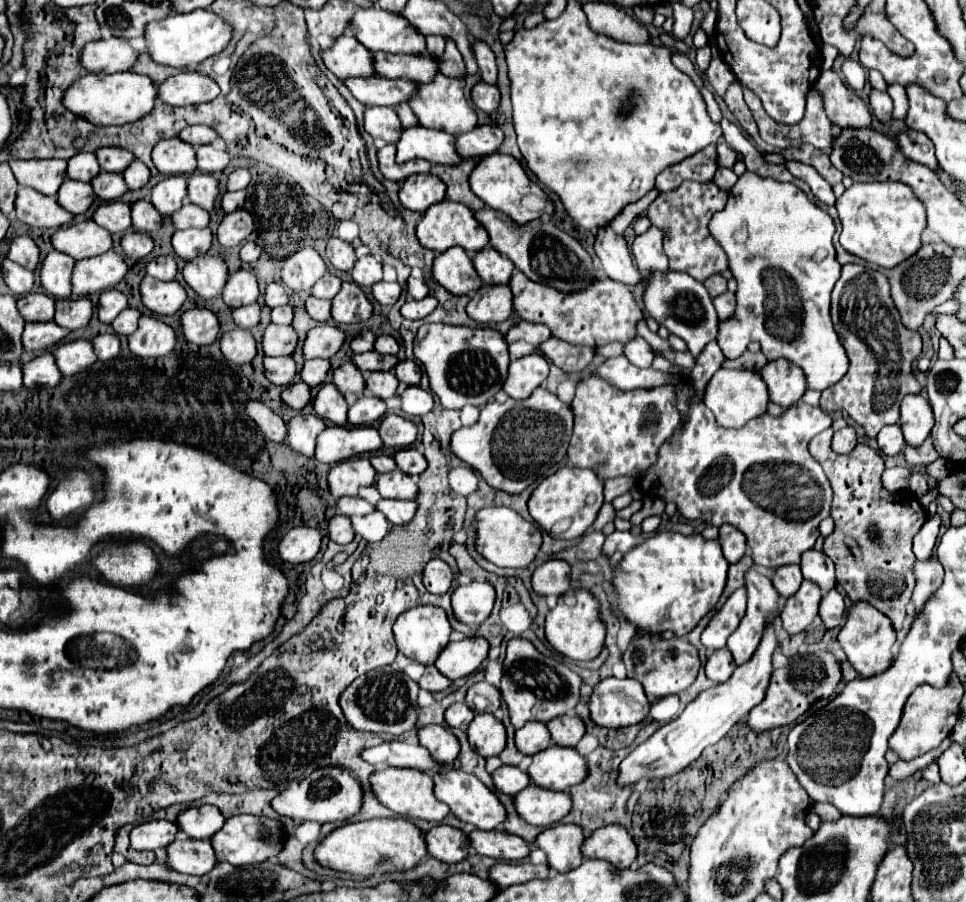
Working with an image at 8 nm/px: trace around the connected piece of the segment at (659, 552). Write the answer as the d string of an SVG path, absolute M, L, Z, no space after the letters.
M657 534L623 554L623 560L613 568L611 582L617 594L613 610L619 618L631 622L637 632L645 630L659 636L669 630L685 636L717 604L725 586L727 566L717 540L705 540L701 534Z

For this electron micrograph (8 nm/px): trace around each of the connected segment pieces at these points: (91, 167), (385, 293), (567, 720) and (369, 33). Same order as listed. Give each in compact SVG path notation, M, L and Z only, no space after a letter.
M77 152L77 156L67 160L67 176L79 182L91 182L93 176L101 172L93 152Z
M377 282L377 284L373 284L371 294L381 306L391 306L397 302L397 298L401 294L401 286L397 282Z
M559 716L547 724L551 742L557 746L573 748L585 734L585 724L577 716Z
M361 8L349 22L355 38L371 52L403 52L403 54L423 54L425 36L413 28L405 16L377 10Z

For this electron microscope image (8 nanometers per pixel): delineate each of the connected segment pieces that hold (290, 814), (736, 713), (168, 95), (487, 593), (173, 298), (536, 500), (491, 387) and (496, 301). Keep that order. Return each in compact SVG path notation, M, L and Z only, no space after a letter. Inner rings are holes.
M319 768L305 776L303 780L293 780L287 790L283 790L279 796L271 800L271 808L285 818L291 818L295 822L337 822L337 820L349 820L359 808L361 808L361 784L351 778L349 770L343 768Z
M767 624L763 630L761 644L747 664L737 666L727 682L715 684L709 690L701 692L693 702L687 704L687 708L681 712L681 716L677 716L675 720L661 726L649 740L639 744L621 762L617 786L627 788L627 786L635 786L641 778L663 780L673 774L679 774L691 762L695 762L707 746L717 744L731 730L731 726L735 726L739 720L745 720L749 716L749 712L765 698L765 690L769 686L769 678L773 672L771 660L773 660L773 652L777 648L779 648L779 642L775 638L775 626Z
M179 72L157 86L157 98L171 106L209 102L219 94L219 86L199 72Z
M471 582L453 590L453 614L459 622L479 626L491 614L495 588L489 582Z
M143 276L139 290L143 306L149 308L153 314L163 314L163 316L175 314L187 298L185 288L175 280L163 282L163 280L153 280L151 276Z
M561 468L555 474L547 476L531 494L529 498L529 514L531 518L549 534L561 540L575 540L581 538L595 522L597 512L603 506L603 480L593 470L581 470L581 468ZM561 520L569 520L567 530L555 534L555 526Z
M423 324L413 342L413 354L427 370L431 390L447 410L461 410L463 406L485 406L505 384L509 352L505 338L489 326L451 326L451 324Z
M505 284L481 286L467 304L467 314L479 324L499 324L513 312L511 292Z

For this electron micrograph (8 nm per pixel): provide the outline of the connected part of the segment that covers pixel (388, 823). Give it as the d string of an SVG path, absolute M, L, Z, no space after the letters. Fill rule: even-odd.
M375 818L375 820L365 820L365 822L349 822L343 824L339 828L335 828L333 832L329 832L319 846L315 848L315 860L323 866L323 868L331 868L331 870L339 870L339 872L347 872L347 874L355 874L355 876L373 876L377 874L377 870L381 872L405 872L409 868L413 868L423 856L427 856L427 848L425 848L425 838L421 836L419 828L413 826L409 820L403 818Z

